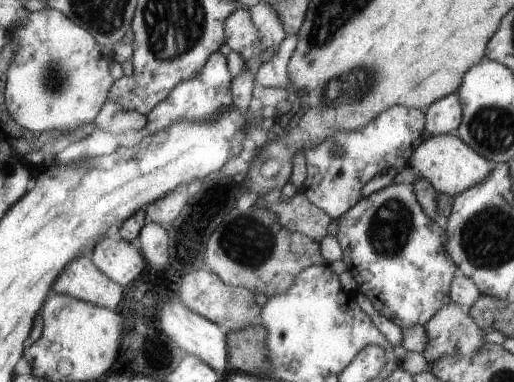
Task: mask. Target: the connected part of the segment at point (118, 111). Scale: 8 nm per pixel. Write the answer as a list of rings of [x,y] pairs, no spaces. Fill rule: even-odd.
[[[106,101],[101,113],[94,119],[94,127],[104,132],[120,134],[145,128],[147,117],[138,111],[128,111],[119,103]]]

